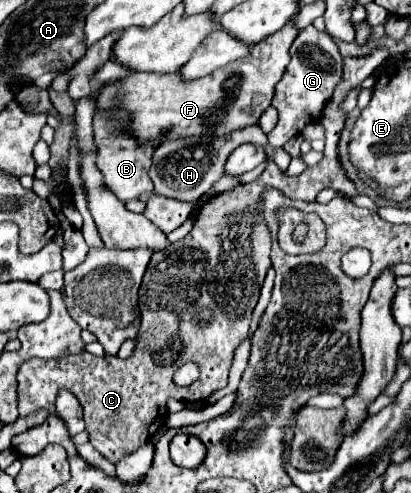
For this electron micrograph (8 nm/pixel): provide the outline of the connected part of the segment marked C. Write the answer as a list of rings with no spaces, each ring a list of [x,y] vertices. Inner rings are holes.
[[[375,50],[365,58],[343,60],[343,78],[335,88],[335,96],[327,102],[320,120],[325,129],[325,158],[319,164],[309,166],[303,174],[291,178],[269,160],[267,170],[255,182],[241,184],[239,188],[209,200],[199,210],[193,230],[183,240],[153,254],[139,288],[141,322],[135,350],[127,360],[117,356],[97,358],[89,352],[53,360],[31,358],[23,362],[17,372],[19,414],[25,416],[39,408],[51,408],[53,414],[59,388],[69,388],[83,406],[91,444],[115,464],[159,432],[167,416],[165,400],[169,396],[175,396],[181,402],[199,402],[209,398],[215,390],[225,388],[233,352],[237,344],[249,336],[251,312],[259,300],[263,278],[271,266],[269,230],[263,222],[263,214],[259,212],[261,192],[267,184],[271,184],[285,196],[305,202],[315,202],[315,196],[323,188],[353,188],[353,194],[357,194],[355,184],[347,180],[337,158],[337,142],[347,120],[347,114],[339,110],[339,104],[347,92],[371,76],[387,56],[387,50]],[[187,360],[195,360],[201,366],[201,378],[187,388],[177,388],[171,378]]]

